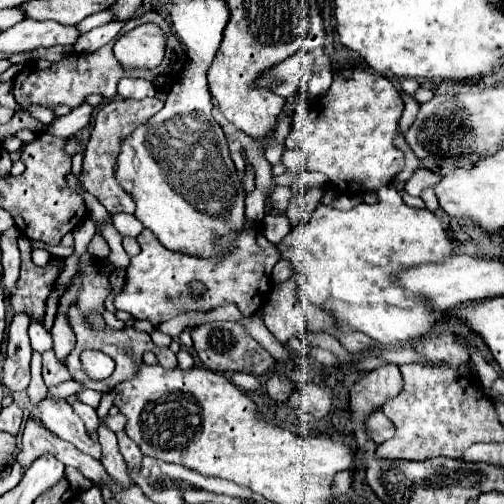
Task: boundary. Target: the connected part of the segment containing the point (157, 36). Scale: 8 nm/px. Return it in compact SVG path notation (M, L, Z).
M145 23L117 39L115 57L123 69L155 69L165 57L165 33L155 23Z

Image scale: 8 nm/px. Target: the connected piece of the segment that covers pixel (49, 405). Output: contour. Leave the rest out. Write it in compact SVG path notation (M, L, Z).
M47 395L41 401L37 401L37 411L39 411L39 419L41 423L53 431L57 437L73 443L77 449L81 449L83 453L101 459L101 447L99 443L95 443L93 439L87 437L83 421L79 419L79 415L75 413L73 405L57 395Z

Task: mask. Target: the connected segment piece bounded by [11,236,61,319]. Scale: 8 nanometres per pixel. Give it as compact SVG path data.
M25 236L18 238L21 252L21 277L17 289L11 293L11 305L15 311L29 311L33 319L43 319L45 315L45 301L57 281L59 265L53 259L51 265L37 267L31 260L30 239Z

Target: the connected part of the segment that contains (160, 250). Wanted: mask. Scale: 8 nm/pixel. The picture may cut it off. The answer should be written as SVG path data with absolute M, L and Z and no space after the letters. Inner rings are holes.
M249 225L241 231L241 237L237 237L237 253L217 261L169 251L149 229L143 229L137 235L137 243L141 253L129 261L125 287L113 303L117 309L129 311L137 319L149 319L153 325L159 325L183 311L209 311L227 303L237 305L243 315L251 315L263 305L269 291L271 271L281 259L277 245L267 241L259 227ZM193 281L201 281L205 285L205 291L199 297L191 289Z

